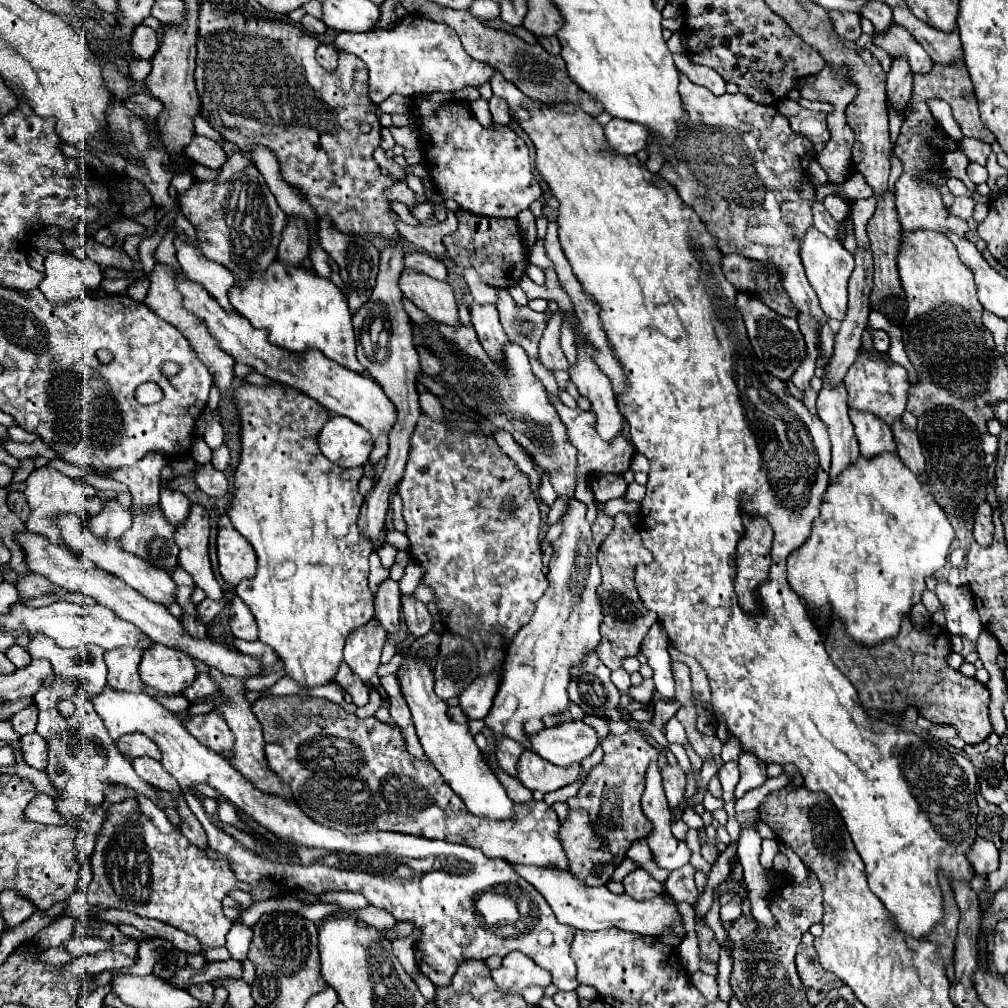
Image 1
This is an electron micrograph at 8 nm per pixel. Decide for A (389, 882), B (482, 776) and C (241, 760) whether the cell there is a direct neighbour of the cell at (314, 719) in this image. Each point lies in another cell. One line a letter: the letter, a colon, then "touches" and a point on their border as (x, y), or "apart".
A: touches (399, 832)
B: touches (463, 799)
C: touches (265, 754)

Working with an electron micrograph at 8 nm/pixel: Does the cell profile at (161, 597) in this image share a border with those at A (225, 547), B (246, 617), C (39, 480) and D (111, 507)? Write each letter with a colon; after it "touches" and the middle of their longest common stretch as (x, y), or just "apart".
A: apart
B: apart
C: touches (59, 528)
D: touches (94, 532)

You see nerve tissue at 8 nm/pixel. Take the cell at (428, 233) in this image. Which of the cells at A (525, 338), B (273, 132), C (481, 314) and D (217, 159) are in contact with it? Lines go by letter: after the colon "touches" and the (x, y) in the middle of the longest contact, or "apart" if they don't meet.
A: apart
B: touches (397, 229)
C: apart
D: apart

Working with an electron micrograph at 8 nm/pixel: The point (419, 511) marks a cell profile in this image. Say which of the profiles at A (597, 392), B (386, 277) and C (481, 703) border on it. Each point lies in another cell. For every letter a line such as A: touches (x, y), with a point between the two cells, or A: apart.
A: apart
B: touches (409, 450)
C: touches (488, 673)

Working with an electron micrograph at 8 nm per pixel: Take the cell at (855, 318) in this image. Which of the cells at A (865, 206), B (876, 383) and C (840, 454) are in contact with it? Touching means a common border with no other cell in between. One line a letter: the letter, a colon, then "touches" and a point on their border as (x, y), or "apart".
A: touches (864, 247)
B: touches (849, 368)
C: touches (830, 384)

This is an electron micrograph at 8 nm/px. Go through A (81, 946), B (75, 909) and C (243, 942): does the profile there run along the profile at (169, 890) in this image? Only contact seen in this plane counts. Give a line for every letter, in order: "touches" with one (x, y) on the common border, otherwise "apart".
A: apart
B: touches (85, 899)
C: touches (227, 933)

